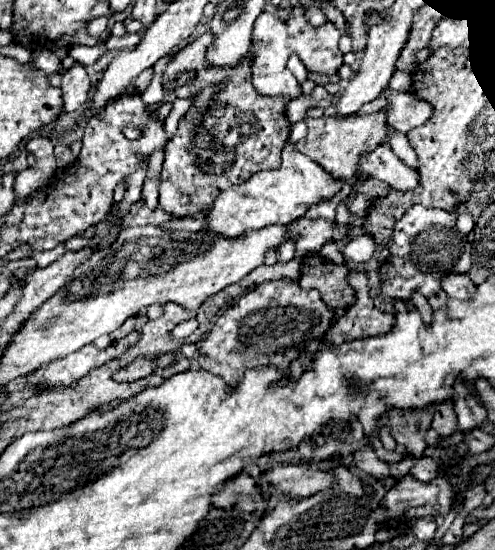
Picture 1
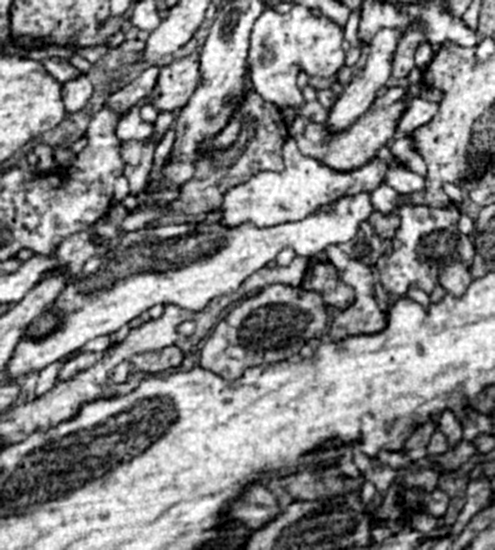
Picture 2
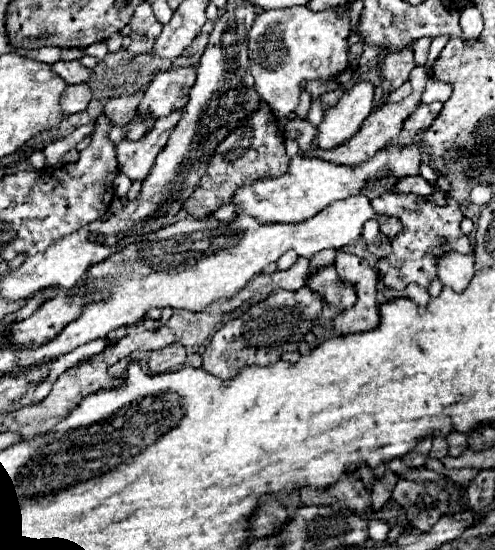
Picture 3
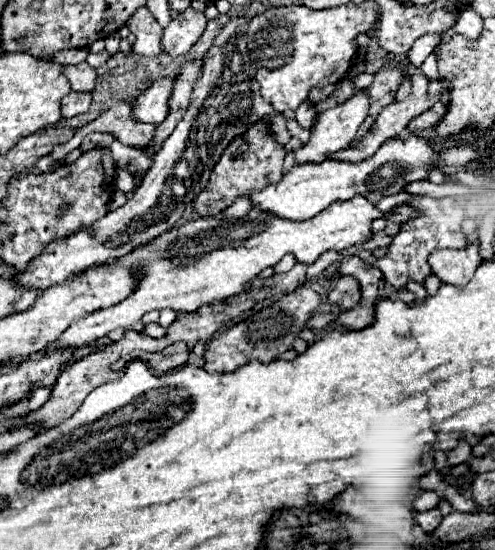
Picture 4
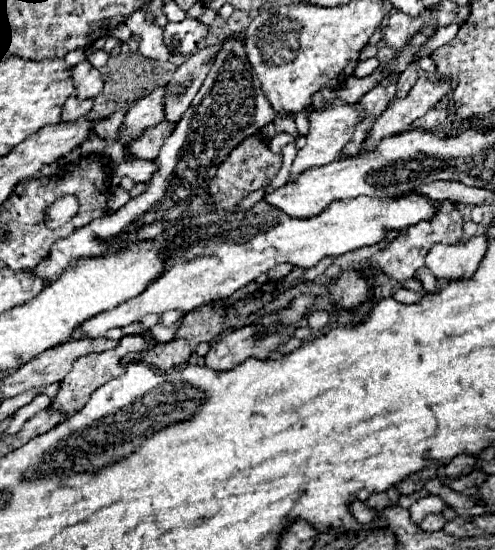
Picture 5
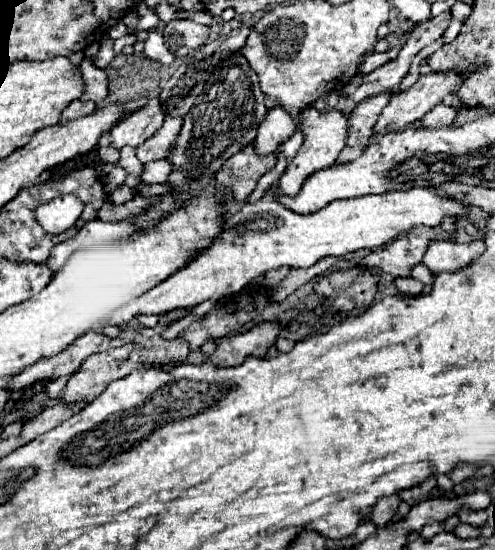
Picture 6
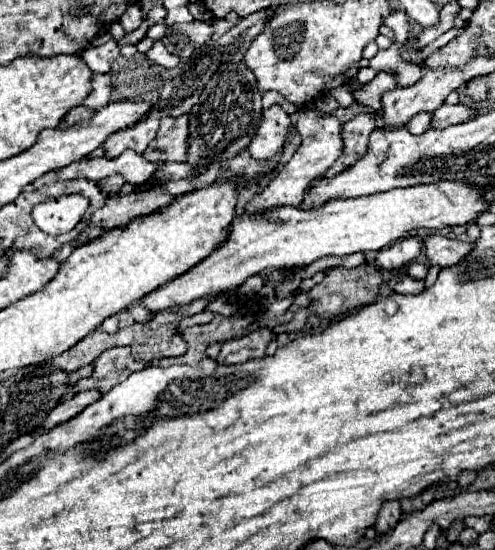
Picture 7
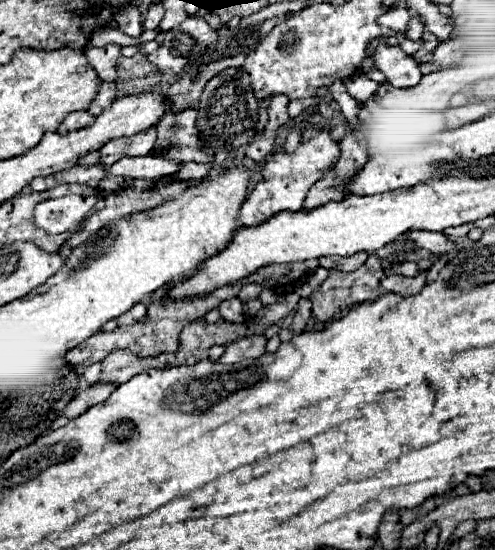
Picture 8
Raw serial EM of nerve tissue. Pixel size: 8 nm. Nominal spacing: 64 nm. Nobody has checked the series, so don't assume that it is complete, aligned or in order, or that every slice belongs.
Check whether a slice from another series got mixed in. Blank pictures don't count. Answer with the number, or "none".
none

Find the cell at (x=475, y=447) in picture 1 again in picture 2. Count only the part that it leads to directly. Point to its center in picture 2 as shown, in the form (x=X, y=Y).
(x=485, y=443)

